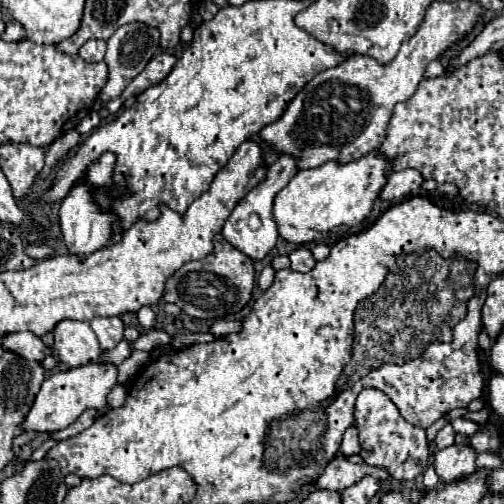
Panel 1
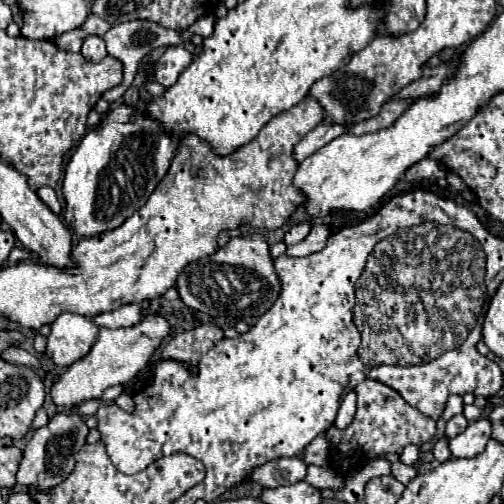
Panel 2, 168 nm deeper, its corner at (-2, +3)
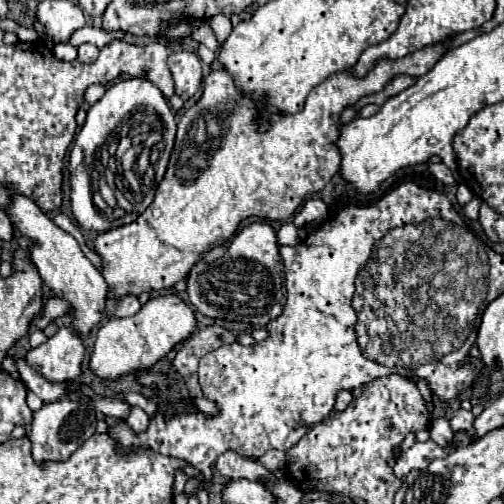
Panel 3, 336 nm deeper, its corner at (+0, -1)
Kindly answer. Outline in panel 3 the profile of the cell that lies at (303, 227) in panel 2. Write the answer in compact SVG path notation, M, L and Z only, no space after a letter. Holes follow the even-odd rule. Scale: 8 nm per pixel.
M310 199L310 201L304 203L302 211L294 217L292 223L294 223L298 229L304 229L308 223L312 223L312 221L324 221L326 217L328 217L328 209L326 209L324 201L320 201L320 199Z

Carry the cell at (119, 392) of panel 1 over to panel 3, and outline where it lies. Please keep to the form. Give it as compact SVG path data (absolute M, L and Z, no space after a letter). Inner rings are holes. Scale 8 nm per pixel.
M130 407L130 415L124 419L128 427L132 427L134 431L146 431L150 417L140 409L140 407Z

